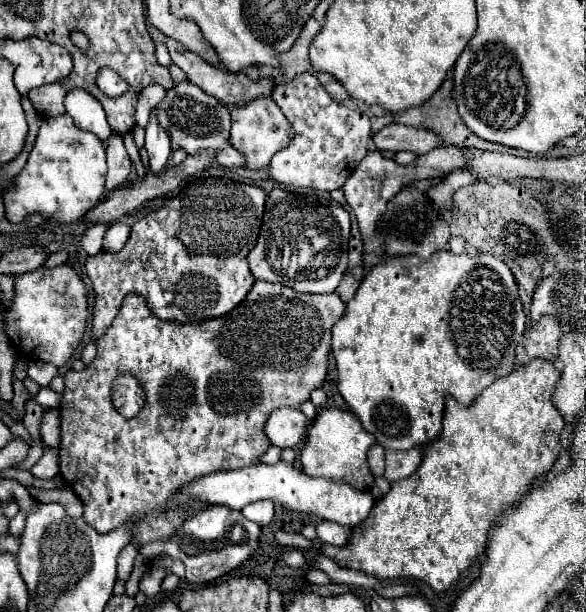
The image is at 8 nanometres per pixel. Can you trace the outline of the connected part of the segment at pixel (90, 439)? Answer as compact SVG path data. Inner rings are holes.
M255 282L255 286L251 288L251 292L247 294L247 298L227 316L223 318L213 318L213 320L203 320L203 322L193 322L193 324L179 324L179 322L163 322L157 316L151 314L151 310L147 310L147 304L141 296L137 294L129 294L111 326L111 330L107 330L107 334L97 340L97 358L81 372L77 370L67 370L65 374L65 394L63 394L63 402L61 402L61 446L59 446L59 458L61 458L61 476L67 482L67 486L79 496L79 500L83 502L83 518L89 526L93 526L97 532L107 534L113 528L117 528L121 522L125 524L129 518L137 518L139 514L143 516L143 520L137 524L137 530L133 532L133 542L135 544L145 544L151 540L163 540L171 534L175 534L175 530L181 526L183 518L193 516L195 512L203 510L207 504L197 504L191 510L179 510L179 512L169 512L169 514L161 514L161 512L153 512L157 506L163 506L169 502L169 498L175 494L175 490L179 490L179 486L185 486L201 476L219 472L219 470L233 470L233 468L243 468L243 466L251 466L259 462L259 456L269 448L267 438L263 436L263 426L269 418L269 412L281 408L281 406L299 406L305 400L309 400L311 390L321 388L325 376L327 376L327 356L329 356L329 342L331 342L331 328L333 324L343 316L345 312L345 304L341 302L339 294L299 294L287 286L281 284L271 284L271 282ZM119 374L135 374L139 378L139 382L143 384L145 392L147 392L147 400L143 410L127 420L125 416L121 416L115 406L111 404L111 384Z

